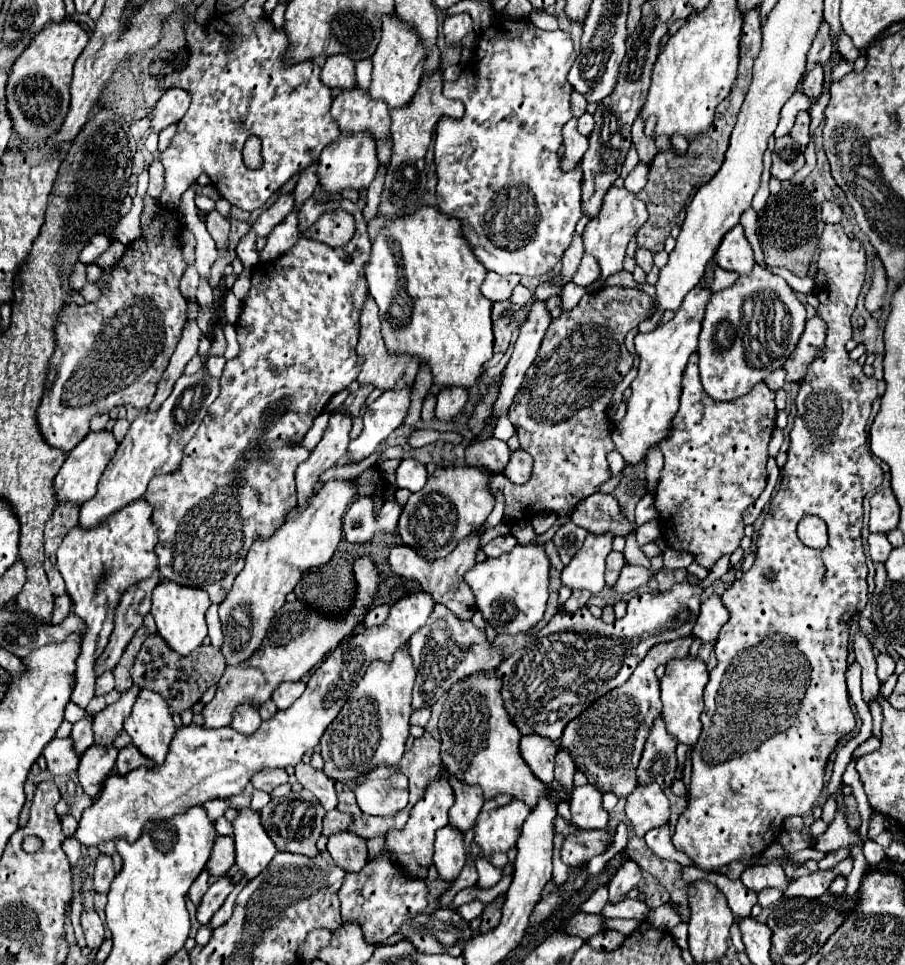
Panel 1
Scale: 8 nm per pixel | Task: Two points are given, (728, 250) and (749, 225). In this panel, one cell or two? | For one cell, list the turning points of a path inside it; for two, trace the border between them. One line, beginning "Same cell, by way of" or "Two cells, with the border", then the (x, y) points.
Two cells, with the border (739, 224), (742, 225), (745, 231), (745, 236), (747, 237), (747, 240), (749, 241), (754, 251), (756, 265)

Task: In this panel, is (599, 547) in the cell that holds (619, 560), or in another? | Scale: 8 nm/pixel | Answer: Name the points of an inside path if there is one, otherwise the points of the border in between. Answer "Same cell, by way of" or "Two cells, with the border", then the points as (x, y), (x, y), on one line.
Two cells, with the border (606, 585), (606, 558), (612, 550)

